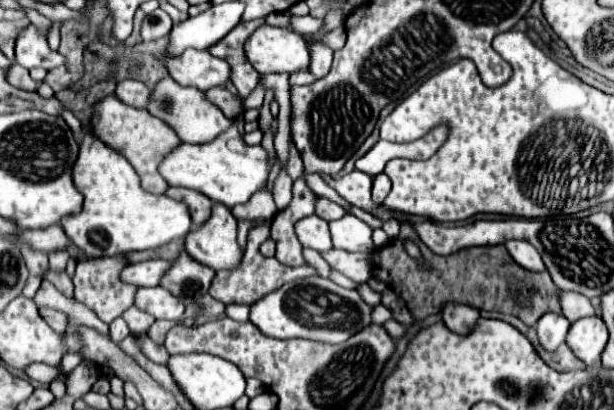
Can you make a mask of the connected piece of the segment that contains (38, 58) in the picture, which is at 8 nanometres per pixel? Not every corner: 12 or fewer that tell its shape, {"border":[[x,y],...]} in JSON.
{"border":[[34,24],[16,38],[24,68],[58,68],[66,62]]}

